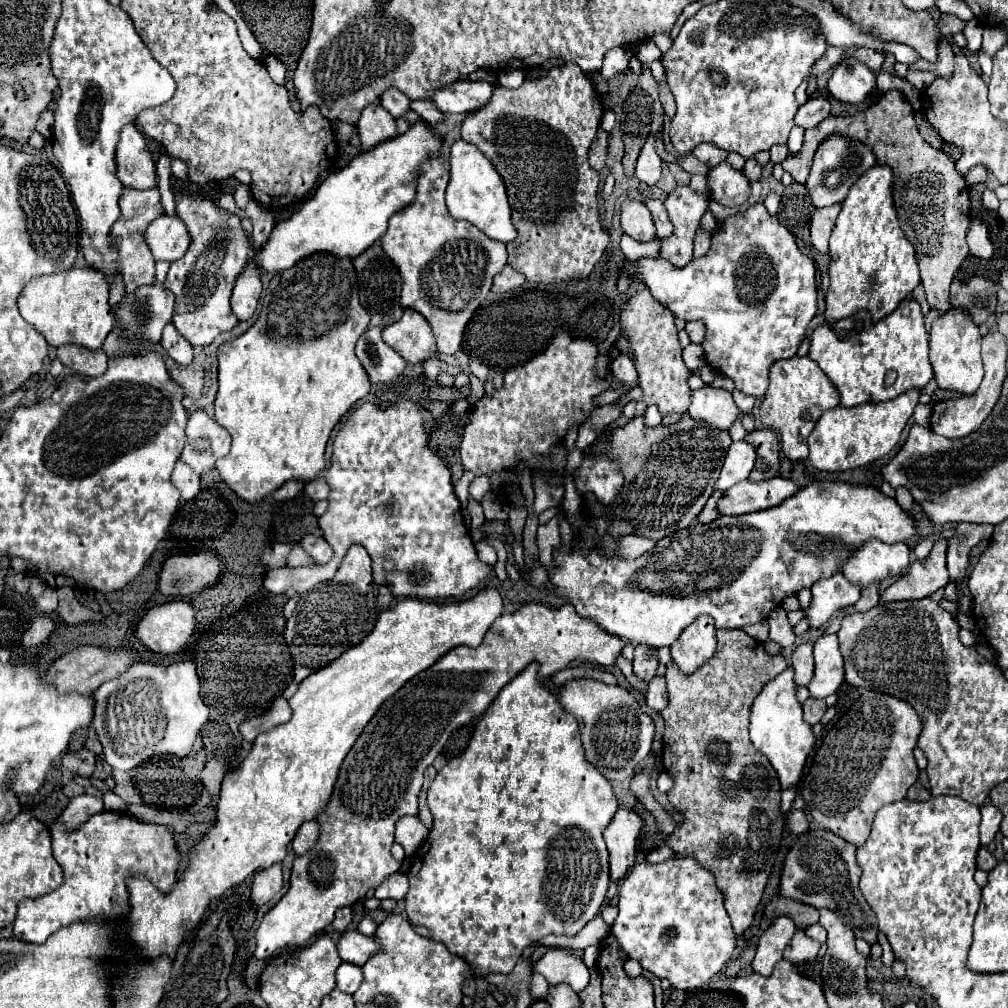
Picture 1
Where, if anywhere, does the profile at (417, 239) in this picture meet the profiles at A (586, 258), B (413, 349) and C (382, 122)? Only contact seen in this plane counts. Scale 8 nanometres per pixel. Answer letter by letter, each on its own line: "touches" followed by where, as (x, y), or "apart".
A: touches (507, 254)
B: touches (427, 323)
C: apart

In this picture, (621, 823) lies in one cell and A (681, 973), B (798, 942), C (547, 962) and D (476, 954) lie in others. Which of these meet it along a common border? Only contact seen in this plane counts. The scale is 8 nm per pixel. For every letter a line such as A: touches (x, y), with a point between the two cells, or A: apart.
A: touches (626, 873)
B: apart
C: apart
D: touches (606, 843)

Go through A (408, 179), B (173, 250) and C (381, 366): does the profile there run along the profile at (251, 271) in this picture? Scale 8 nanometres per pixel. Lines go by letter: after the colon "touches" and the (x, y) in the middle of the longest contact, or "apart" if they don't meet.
A: touches (255, 265)
B: apart
C: apart

